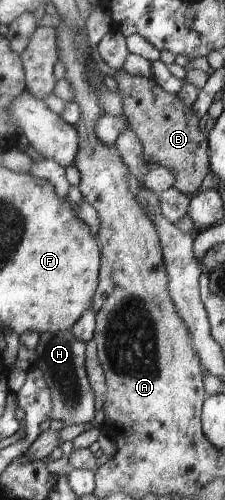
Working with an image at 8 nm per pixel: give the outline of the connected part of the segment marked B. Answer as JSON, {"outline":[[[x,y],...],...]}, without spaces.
{"outline":[[[123,69],[112,76],[118,84],[122,98],[122,109],[128,126],[141,141],[143,156],[148,164],[155,163],[174,172],[174,187],[189,198],[195,194],[207,173],[209,145],[207,137],[199,131],[200,118],[181,102],[178,94],[165,92],[152,78],[135,76]]]}

